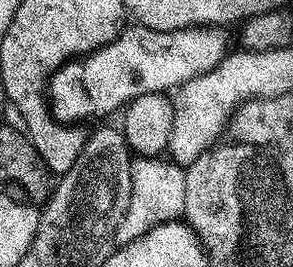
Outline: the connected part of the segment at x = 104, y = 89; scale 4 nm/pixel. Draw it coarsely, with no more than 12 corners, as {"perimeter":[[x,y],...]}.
{"perimeter":[[129,25],[52,73],[61,124],[104,120],[224,59],[220,28]]}

